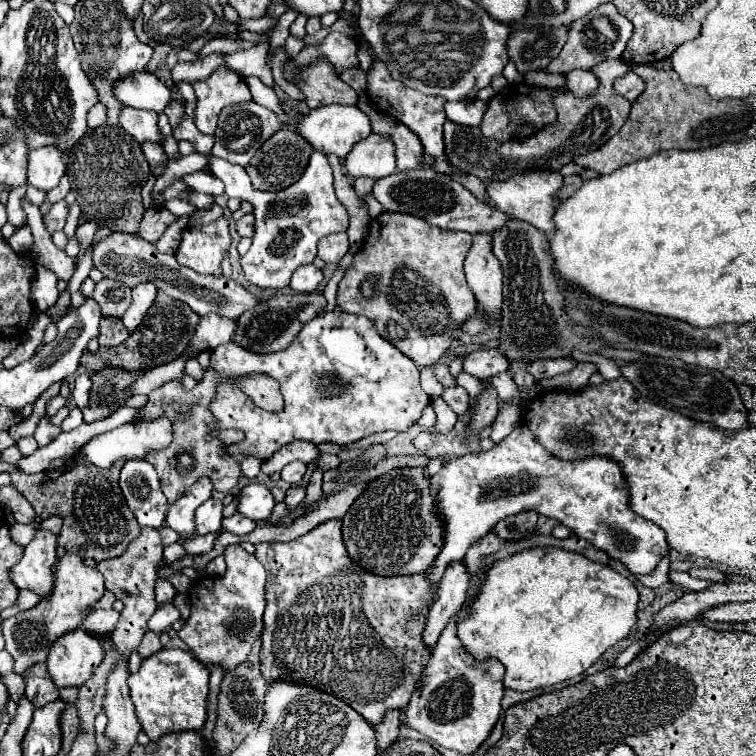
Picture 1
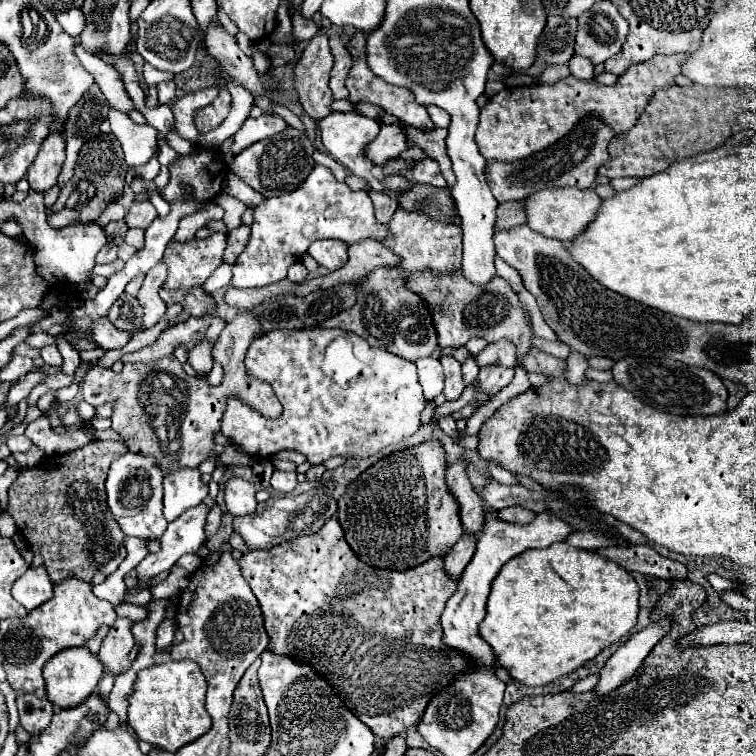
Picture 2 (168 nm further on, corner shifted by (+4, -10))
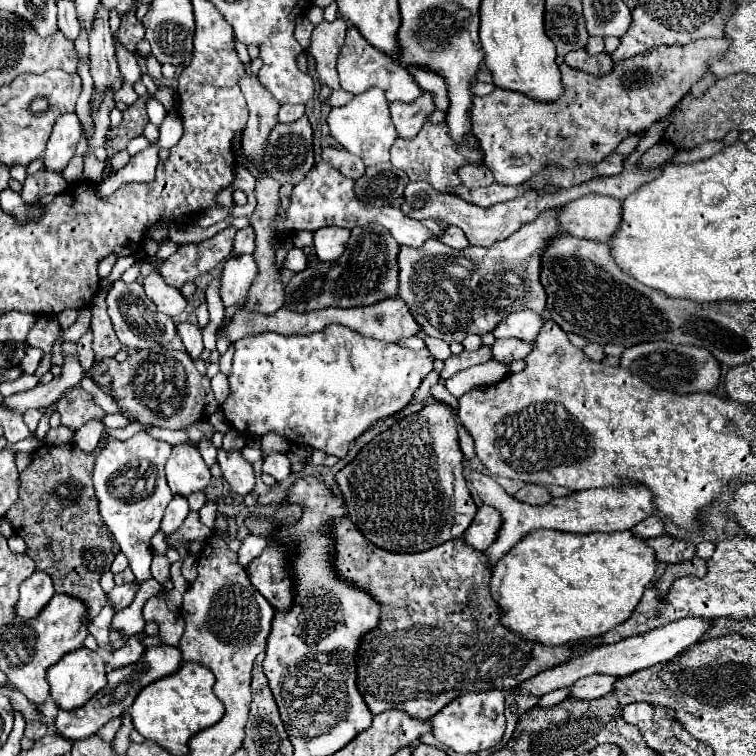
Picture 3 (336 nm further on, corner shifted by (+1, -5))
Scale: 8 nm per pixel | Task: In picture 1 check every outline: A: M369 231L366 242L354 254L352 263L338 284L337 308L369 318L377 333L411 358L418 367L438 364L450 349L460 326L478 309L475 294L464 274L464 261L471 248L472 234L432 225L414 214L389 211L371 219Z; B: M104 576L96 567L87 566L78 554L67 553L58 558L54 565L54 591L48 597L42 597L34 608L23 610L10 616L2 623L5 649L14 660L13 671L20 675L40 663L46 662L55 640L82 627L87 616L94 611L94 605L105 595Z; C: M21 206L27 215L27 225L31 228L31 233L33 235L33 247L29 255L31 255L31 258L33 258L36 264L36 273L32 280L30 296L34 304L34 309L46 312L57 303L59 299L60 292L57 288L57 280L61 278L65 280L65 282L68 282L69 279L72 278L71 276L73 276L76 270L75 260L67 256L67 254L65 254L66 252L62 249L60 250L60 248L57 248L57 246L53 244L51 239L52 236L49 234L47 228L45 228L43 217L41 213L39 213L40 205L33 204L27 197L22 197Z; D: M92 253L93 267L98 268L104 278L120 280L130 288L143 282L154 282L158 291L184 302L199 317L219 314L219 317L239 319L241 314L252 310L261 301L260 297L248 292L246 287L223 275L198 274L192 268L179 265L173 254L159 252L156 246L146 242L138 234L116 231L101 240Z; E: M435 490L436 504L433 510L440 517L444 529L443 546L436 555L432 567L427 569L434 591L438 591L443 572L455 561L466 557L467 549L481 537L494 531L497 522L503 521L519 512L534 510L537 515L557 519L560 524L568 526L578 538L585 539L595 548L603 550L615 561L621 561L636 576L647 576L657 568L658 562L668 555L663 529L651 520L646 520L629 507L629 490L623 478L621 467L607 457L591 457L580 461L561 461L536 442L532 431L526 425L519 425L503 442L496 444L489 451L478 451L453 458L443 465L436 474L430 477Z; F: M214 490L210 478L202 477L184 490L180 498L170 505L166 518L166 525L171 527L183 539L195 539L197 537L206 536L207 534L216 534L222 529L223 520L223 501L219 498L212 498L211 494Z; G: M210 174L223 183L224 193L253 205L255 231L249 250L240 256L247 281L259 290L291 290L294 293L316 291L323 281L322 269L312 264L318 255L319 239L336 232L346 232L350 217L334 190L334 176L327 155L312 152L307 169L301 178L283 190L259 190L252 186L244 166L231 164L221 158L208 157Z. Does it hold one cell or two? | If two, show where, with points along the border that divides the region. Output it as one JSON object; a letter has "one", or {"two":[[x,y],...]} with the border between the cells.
{"A":"one","B":"one","C":{"two":[[36,265],[43,265],[50,269],[57,279]]},"D":"one","E":"one","F":{"two":[[211,498],[209,497],[205,500],[194,511],[194,530],[188,537]]},"G":{"two":[[311,263],[299,265],[294,270],[289,281],[289,289]]}}

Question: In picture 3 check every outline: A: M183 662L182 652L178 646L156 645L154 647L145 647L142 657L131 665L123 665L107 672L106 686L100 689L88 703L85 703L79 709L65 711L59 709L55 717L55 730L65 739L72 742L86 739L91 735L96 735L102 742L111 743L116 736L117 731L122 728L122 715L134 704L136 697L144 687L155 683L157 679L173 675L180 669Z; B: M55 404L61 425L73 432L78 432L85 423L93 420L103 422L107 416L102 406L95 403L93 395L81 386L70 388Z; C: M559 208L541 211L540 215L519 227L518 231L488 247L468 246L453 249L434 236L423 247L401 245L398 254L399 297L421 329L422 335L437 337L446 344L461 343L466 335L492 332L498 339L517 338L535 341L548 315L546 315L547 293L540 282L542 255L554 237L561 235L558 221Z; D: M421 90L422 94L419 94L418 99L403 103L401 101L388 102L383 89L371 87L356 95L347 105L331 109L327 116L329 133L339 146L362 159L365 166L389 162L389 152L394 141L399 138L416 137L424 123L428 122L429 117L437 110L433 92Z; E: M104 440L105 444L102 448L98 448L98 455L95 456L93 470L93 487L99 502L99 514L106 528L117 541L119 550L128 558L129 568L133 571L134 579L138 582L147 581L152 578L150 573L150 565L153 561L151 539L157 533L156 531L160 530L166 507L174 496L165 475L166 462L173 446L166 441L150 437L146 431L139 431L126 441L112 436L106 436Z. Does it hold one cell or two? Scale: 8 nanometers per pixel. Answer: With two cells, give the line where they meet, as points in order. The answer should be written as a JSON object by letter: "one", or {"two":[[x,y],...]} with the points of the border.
{"A":{"two":[[121,716],[118,715],[110,718],[94,734]]},"B":"one","C":{"two":[[545,314],[538,313],[529,307],[511,311],[490,331]]},"D":{"two":[[389,102],[388,109],[391,121],[396,127],[399,137]]},"E":"one"}

